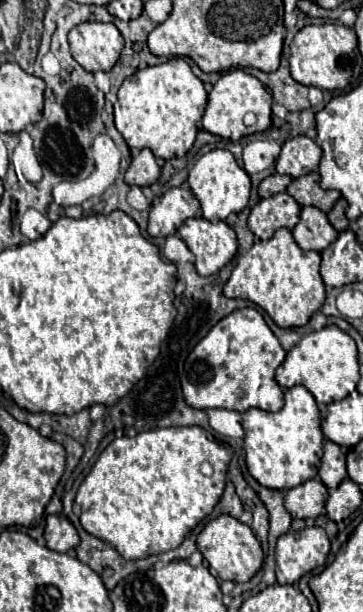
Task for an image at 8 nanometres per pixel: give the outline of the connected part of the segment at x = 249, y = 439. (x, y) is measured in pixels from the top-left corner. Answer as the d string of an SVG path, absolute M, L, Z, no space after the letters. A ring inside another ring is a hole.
M303 385L285 391L285 405L277 413L263 409L245 411L243 429L247 469L263 487L291 489L311 477L317 477L319 461L323 457L321 415L315 397L311 397L311 393Z

